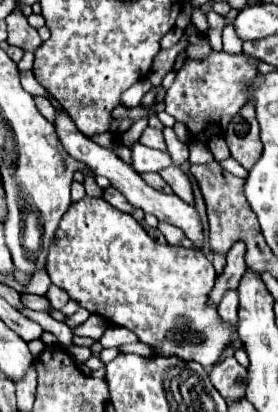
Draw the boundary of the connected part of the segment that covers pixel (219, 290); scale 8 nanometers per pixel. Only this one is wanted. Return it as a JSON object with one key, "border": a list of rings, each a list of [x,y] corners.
{"border":[[[236,243],[234,249],[230,249],[228,255],[226,255],[226,267],[224,267],[222,275],[216,277],[216,285],[214,285],[212,293],[210,293],[210,305],[216,307],[222,301],[220,297],[226,295],[226,291],[236,289],[244,271],[246,271],[244,245],[242,243]]]}

